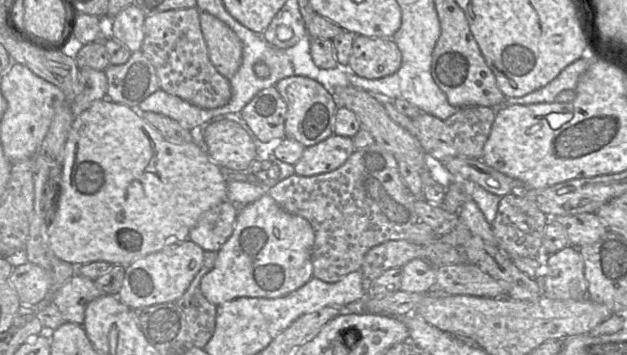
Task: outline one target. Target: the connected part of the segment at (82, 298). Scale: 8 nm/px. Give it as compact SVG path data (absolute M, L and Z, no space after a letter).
M76 273L54 294L52 303L67 322L83 325L87 304L103 294L94 280Z

